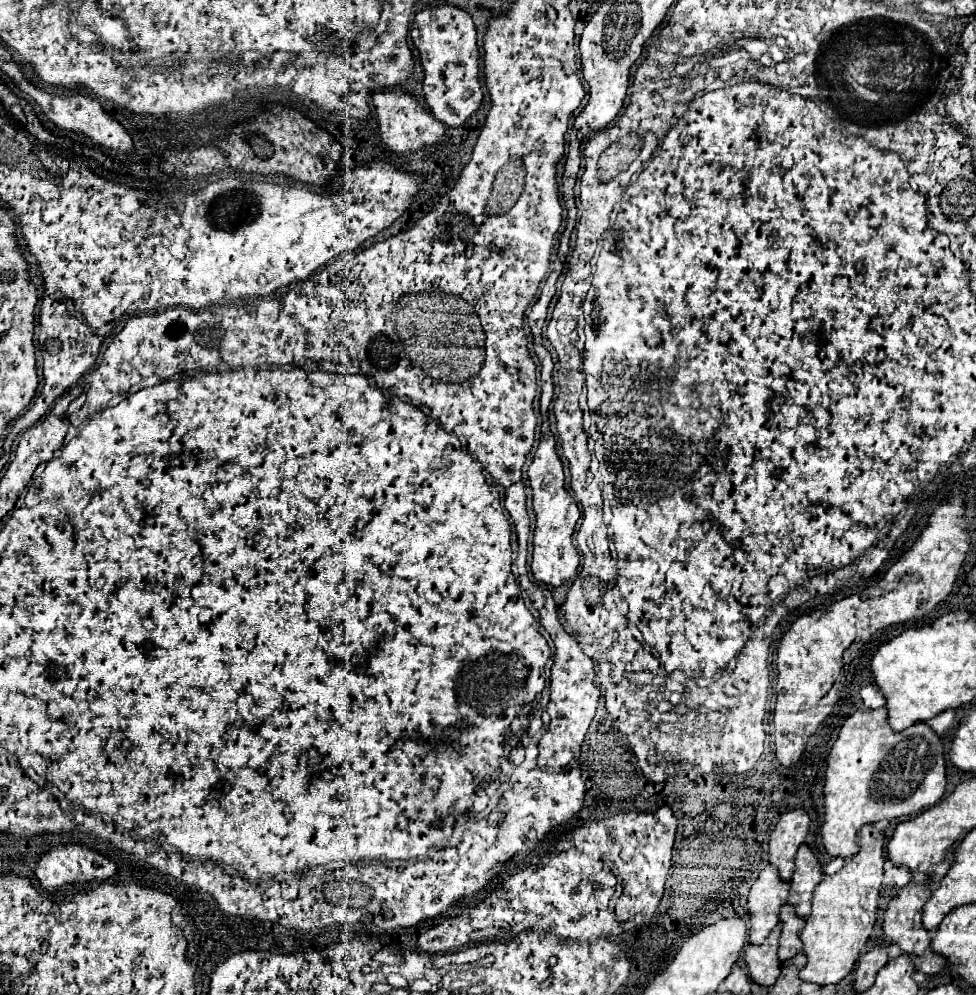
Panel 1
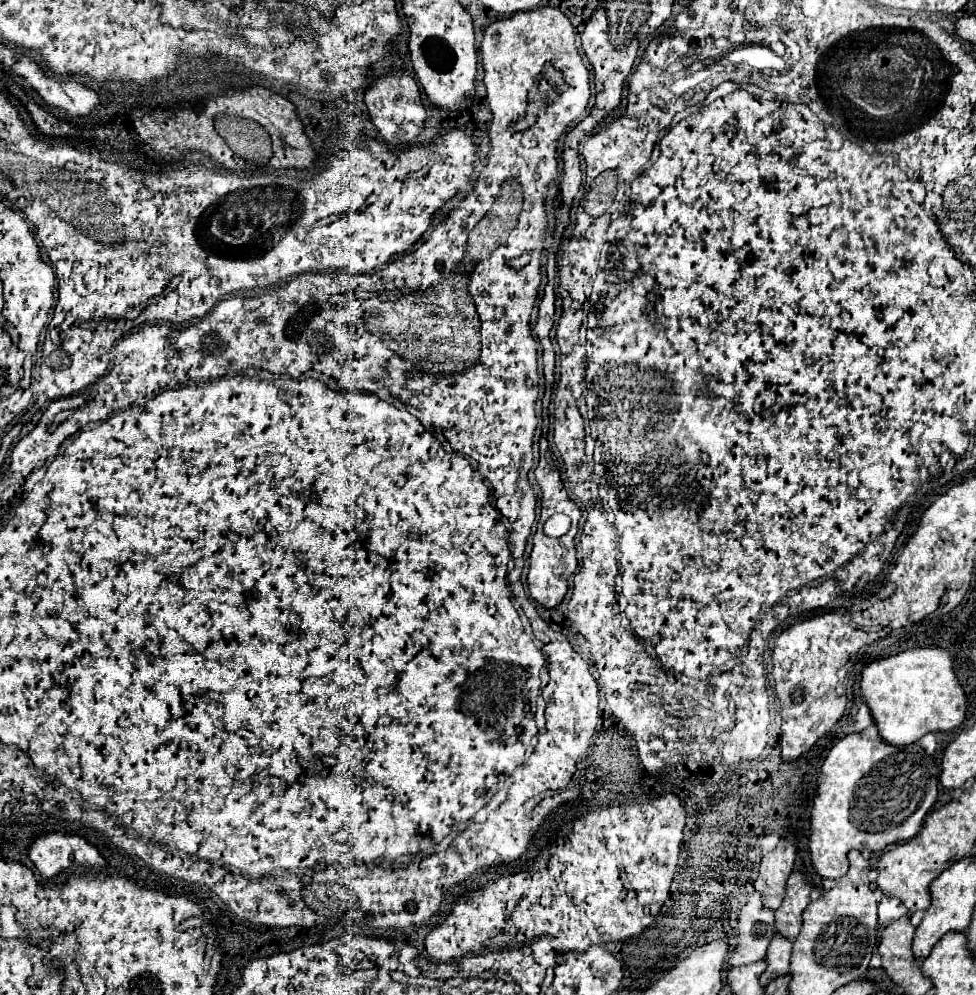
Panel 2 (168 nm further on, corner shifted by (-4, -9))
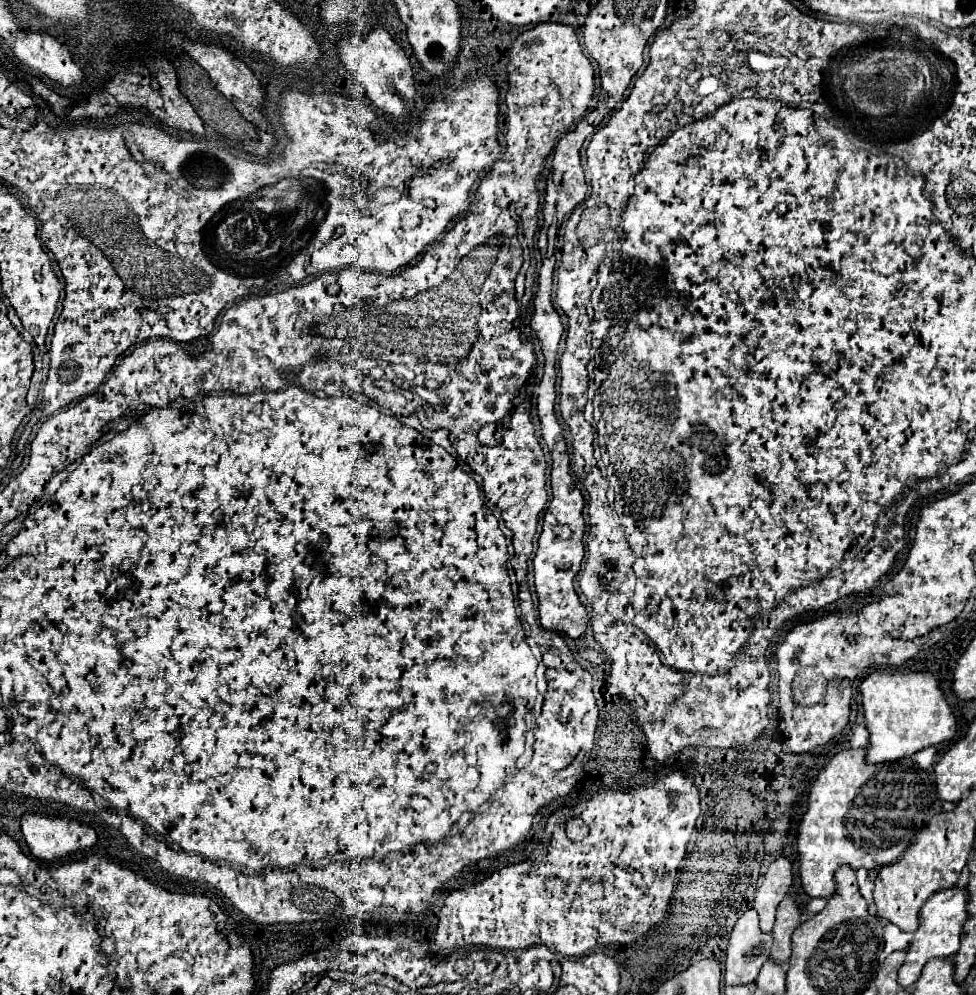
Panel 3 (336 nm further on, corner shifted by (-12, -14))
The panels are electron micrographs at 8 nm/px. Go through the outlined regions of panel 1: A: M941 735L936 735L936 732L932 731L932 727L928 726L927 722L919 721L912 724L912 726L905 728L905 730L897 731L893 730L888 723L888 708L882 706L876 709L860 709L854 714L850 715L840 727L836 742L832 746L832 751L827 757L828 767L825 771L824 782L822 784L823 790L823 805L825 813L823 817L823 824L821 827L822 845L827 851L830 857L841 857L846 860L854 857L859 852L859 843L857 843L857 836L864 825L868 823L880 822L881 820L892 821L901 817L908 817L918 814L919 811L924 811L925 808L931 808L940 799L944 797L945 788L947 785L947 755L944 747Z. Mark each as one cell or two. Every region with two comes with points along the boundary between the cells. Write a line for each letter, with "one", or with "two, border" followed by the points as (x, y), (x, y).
A: one

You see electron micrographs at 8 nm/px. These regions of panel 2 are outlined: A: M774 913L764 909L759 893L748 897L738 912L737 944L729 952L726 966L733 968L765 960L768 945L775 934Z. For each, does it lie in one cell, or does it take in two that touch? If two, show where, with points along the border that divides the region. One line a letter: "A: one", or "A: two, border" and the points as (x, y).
A: one

